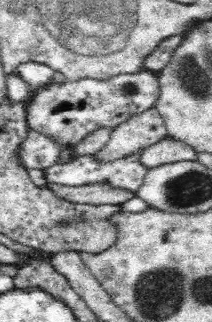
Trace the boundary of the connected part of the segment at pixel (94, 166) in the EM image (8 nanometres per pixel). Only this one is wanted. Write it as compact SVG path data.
M137 150L129 156L121 156L113 162L99 162L94 155L78 155L67 163L55 163L48 169L43 170L48 184L52 186L58 186L60 189L68 189L70 187L91 184L91 183L109 183L113 187L119 187L127 189L129 191L136 192L136 190L143 184L145 173L148 171L140 163L140 154L142 150Z

